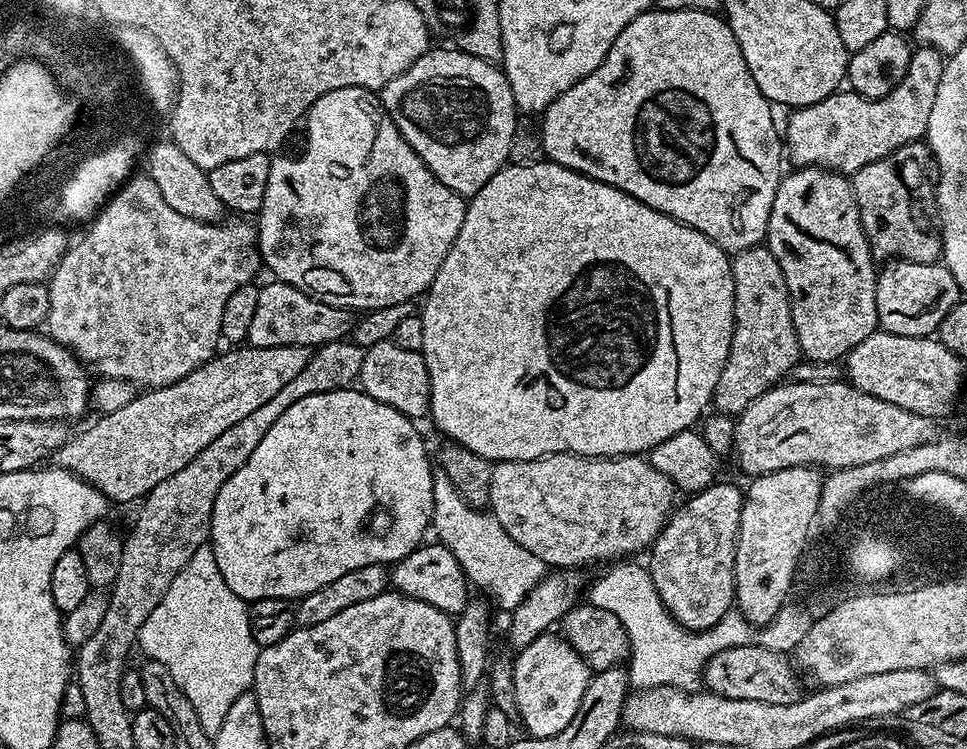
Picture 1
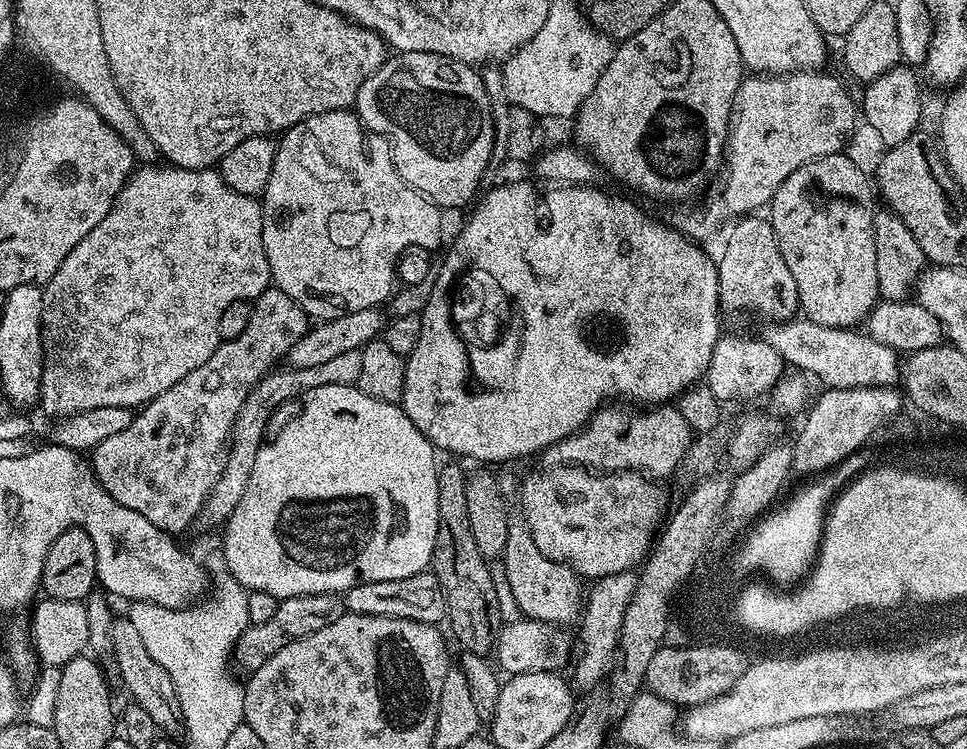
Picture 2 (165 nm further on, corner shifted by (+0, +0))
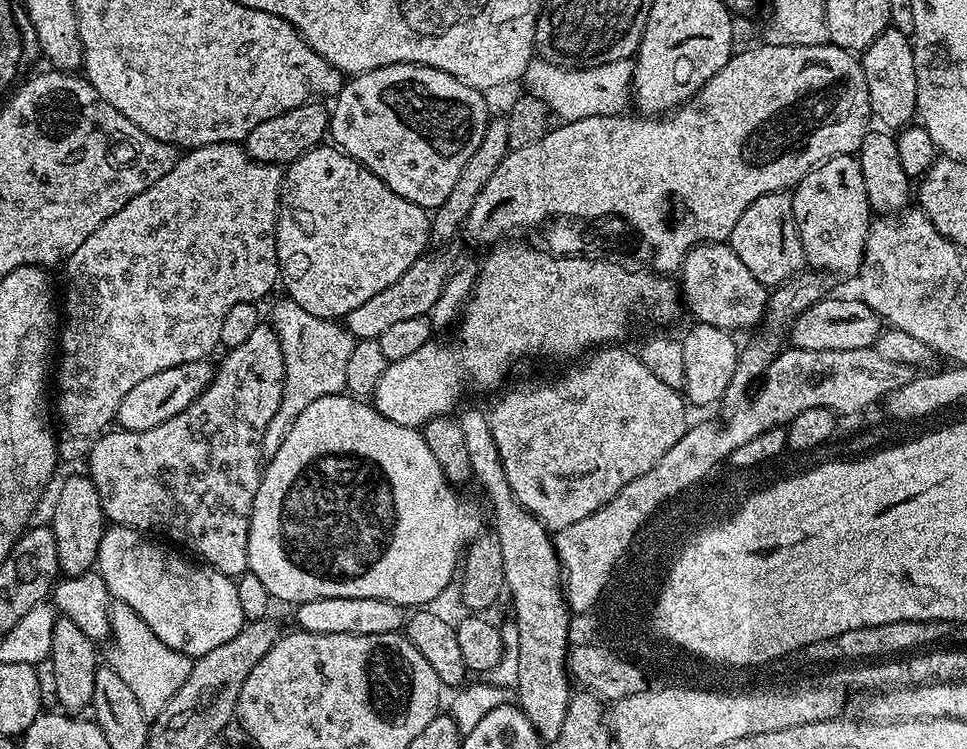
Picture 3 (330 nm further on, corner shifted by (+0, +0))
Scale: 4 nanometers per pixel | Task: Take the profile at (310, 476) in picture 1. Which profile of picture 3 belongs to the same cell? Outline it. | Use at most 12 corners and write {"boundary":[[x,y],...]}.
{"boundary":[[310,402],[263,465],[277,601],[428,606],[482,531],[415,428]]}

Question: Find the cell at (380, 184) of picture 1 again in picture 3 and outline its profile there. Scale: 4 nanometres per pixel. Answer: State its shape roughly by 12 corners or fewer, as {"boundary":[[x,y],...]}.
{"boundary":[[339,148],[287,165],[287,299],[339,321],[430,244],[425,209]]}

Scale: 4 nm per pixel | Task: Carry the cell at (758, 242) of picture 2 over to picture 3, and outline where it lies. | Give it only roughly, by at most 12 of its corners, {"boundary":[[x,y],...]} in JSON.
{"boundary":[[791,191],[750,202],[728,235],[765,286],[806,261]]}

